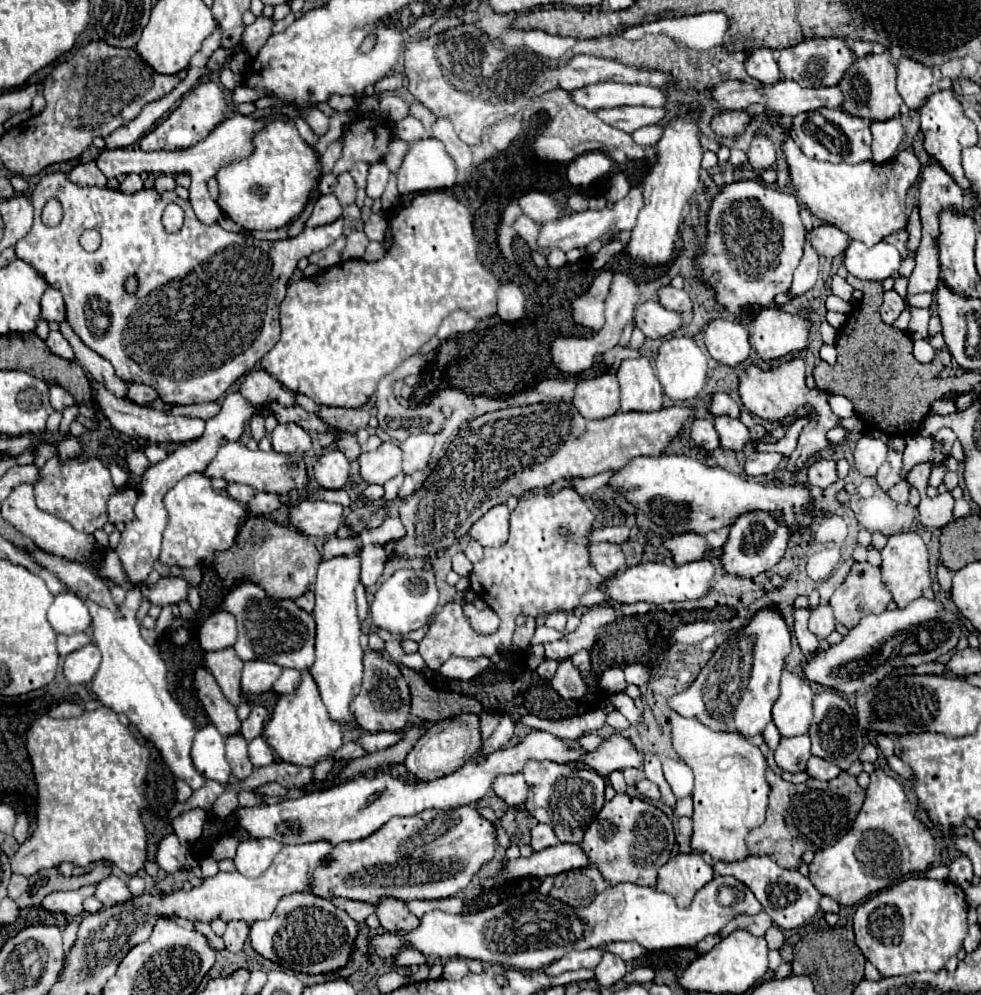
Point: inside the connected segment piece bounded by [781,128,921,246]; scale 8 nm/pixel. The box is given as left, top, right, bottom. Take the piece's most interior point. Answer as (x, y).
(867, 201)

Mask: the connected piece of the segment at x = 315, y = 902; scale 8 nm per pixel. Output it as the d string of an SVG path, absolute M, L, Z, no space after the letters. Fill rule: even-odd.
M295 892L285 896L267 920L253 922L249 930L249 942L263 958L305 974L343 968L353 952L355 936L357 922L345 910L335 908L329 900L315 896L313 892Z

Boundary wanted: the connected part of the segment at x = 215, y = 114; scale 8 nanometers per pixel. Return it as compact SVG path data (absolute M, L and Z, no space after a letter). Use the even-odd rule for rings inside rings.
M201 80L201 84L193 86L181 100L179 108L173 110L165 120L161 120L151 132L147 132L139 146L143 150L183 150L189 148L193 144L197 144L199 140L207 138L209 132L219 126L231 110L231 100L225 92L225 88L221 84L215 84L211 80Z

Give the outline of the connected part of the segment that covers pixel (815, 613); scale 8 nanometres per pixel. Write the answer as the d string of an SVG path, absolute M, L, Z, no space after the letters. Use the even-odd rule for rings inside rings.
M829 604L811 610L809 630L811 630L819 640L825 640L825 638L835 630L835 618L833 618L833 614L831 614L831 606L829 606Z

